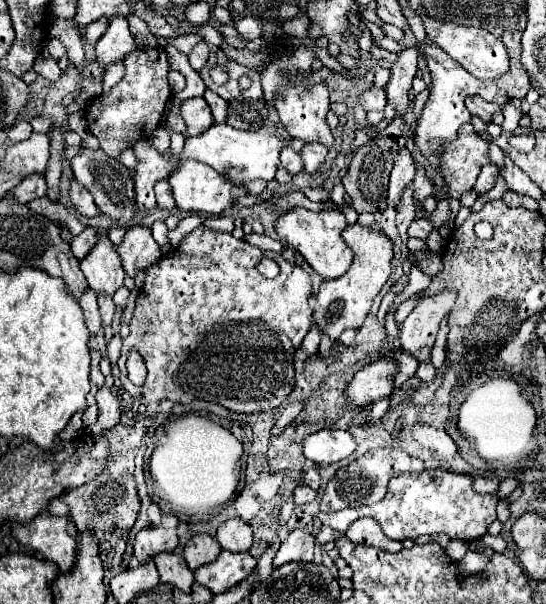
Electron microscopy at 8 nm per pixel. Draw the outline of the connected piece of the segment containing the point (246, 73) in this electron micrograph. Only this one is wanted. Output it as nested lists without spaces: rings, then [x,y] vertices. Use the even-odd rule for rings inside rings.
[[[221,49],[211,51],[209,61],[205,63],[205,67],[199,73],[201,73],[201,79],[205,81],[207,89],[215,91],[217,95],[221,95],[227,101],[239,99],[239,101],[263,101],[265,103],[263,87],[261,87],[261,73],[251,69],[251,67],[245,67],[245,65],[239,65],[235,61],[229,61],[229,57]],[[213,63],[219,63],[219,65],[225,63],[227,73],[229,73],[229,83],[227,85],[219,87],[219,85],[215,85],[211,81],[209,69],[213,67]]]

